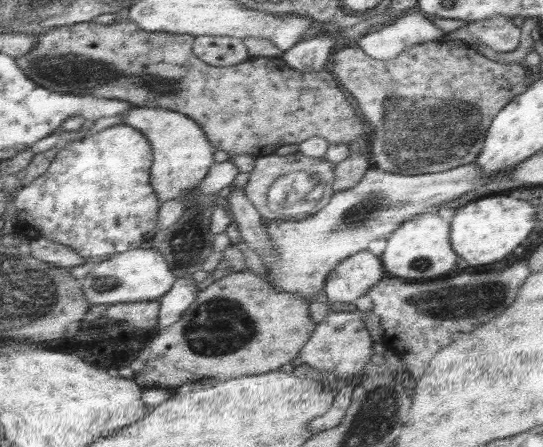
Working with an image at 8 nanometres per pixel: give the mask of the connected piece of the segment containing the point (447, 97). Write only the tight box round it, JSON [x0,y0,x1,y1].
[17,20,527,175]

